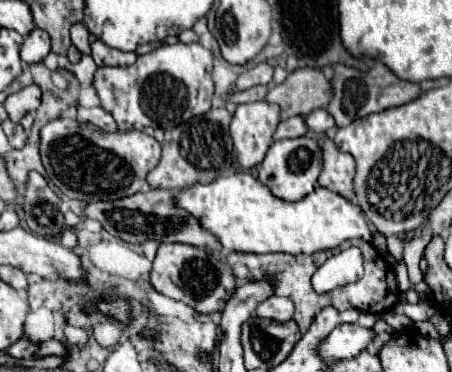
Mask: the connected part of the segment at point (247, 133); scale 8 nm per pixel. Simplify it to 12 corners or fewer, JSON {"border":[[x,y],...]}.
{"border":[[268,101],[238,105],[230,135],[242,169],[260,165],[280,121]]}

